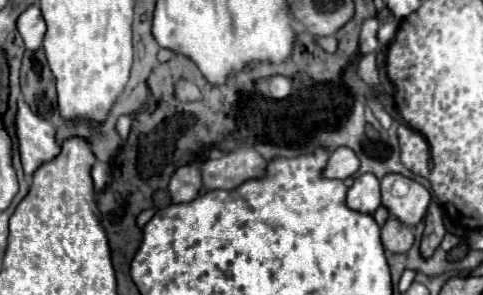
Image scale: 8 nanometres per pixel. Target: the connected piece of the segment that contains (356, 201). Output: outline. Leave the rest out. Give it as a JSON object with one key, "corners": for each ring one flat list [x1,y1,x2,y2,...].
{"corners":[[363,174,355,178,347,192,347,206,365,214,373,214,381,206,381,190,375,174]]}

